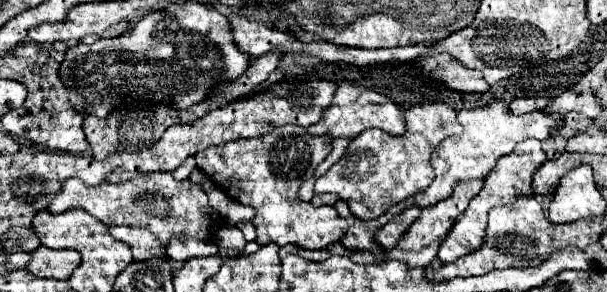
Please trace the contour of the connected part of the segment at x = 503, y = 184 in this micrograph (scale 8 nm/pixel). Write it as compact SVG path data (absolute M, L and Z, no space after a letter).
M526 139L520 145L516 145L516 149L510 155L500 157L494 171L486 177L482 191L470 201L468 209L464 211L464 217L460 217L460 221L456 221L456 225L452 227L452 233L448 233L448 239L440 245L438 259L444 263L452 263L458 257L464 257L464 255L480 249L484 243L484 237L486 237L486 225L488 225L490 209L496 205L512 205L516 201L516 197L520 197L520 195L532 197L534 195L532 175L538 167L544 165L544 161L546 161L546 155L540 147L540 141L536 141L536 139Z

